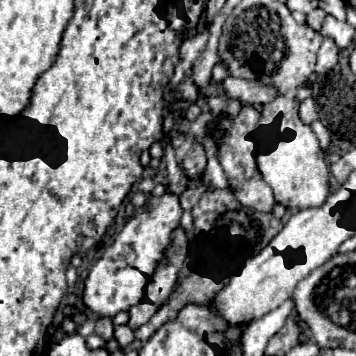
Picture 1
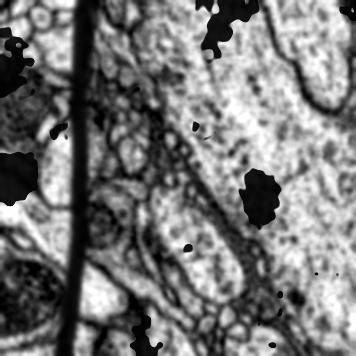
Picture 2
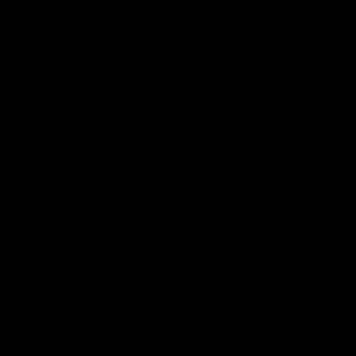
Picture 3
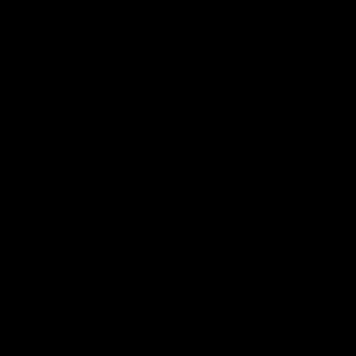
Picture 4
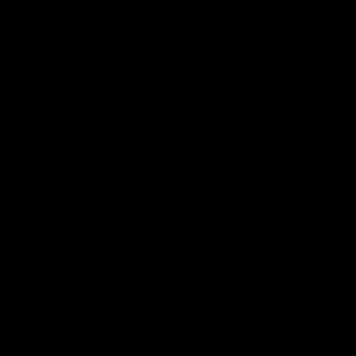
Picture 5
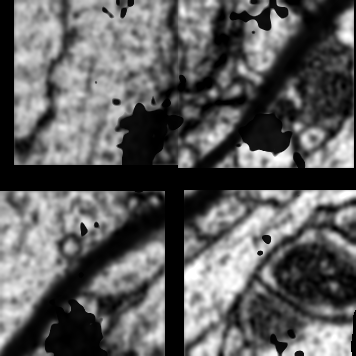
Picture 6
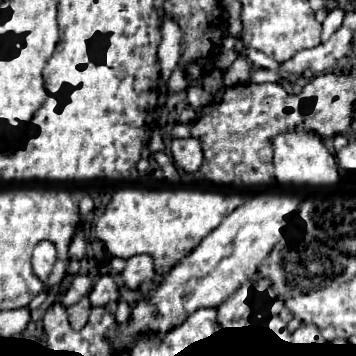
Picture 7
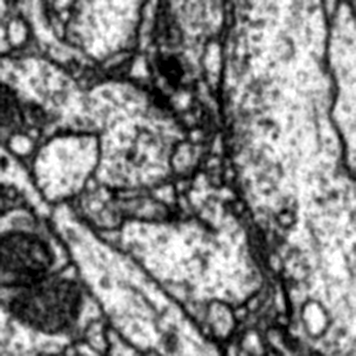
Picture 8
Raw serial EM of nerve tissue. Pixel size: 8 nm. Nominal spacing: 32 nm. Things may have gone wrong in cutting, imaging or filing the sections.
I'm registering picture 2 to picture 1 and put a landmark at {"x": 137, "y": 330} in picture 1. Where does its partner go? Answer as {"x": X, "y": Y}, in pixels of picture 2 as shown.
{"x": 195, "y": 320}

